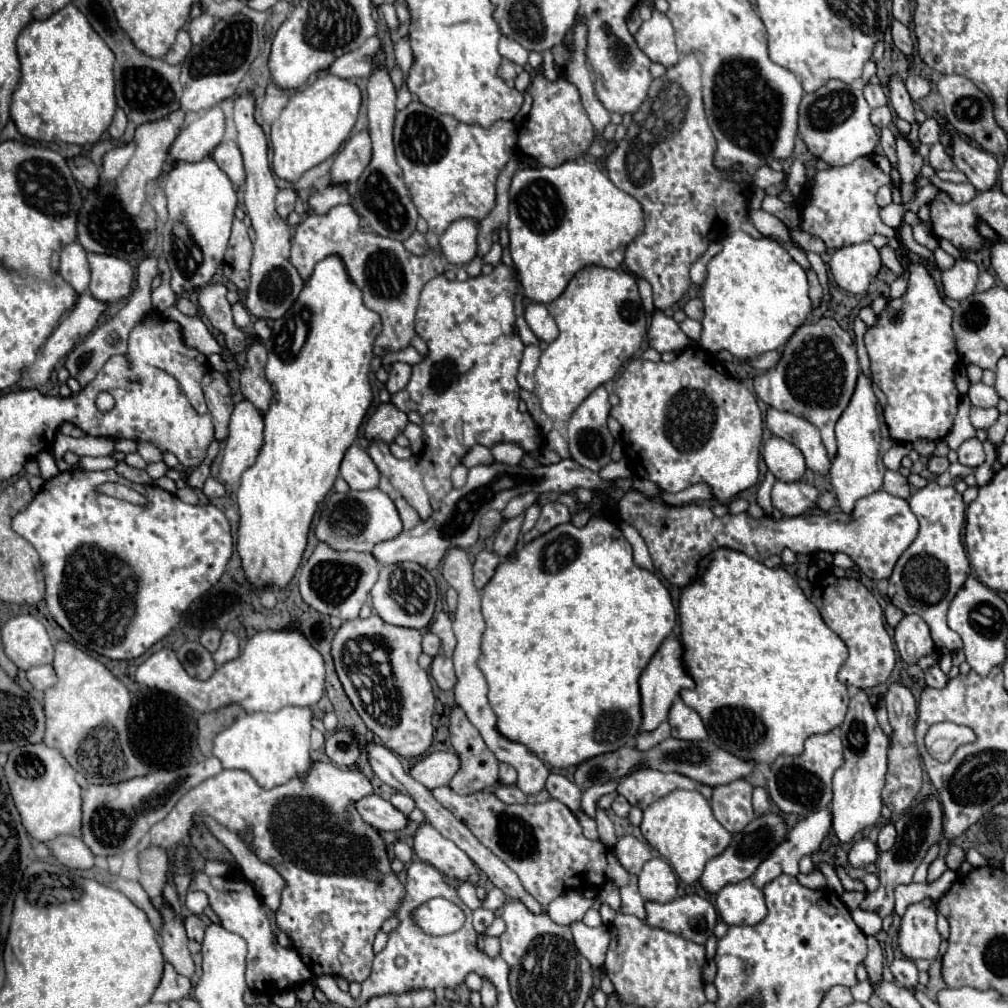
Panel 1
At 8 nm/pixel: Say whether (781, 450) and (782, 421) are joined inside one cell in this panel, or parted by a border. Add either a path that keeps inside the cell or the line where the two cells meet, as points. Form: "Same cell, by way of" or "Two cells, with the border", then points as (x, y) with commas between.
Two cells, with the border (769, 435), (781, 437), (781, 439), (796, 445), (801, 450), (801, 453), (803, 453), (808, 471)

